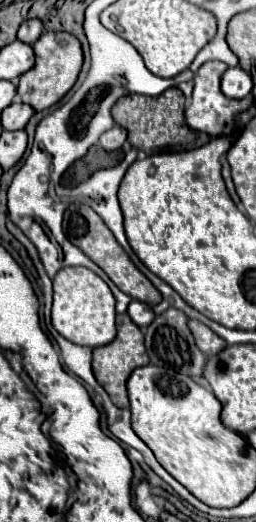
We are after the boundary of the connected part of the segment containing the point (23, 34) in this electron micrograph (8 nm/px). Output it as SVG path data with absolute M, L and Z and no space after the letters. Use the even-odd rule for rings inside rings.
M25 20L17 32L17 38L27 44L35 44L35 40L43 34L43 22L41 20Z

